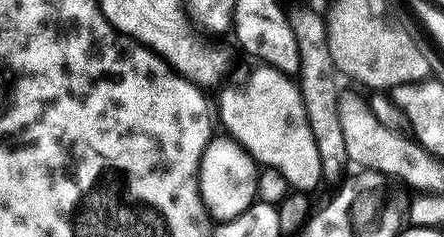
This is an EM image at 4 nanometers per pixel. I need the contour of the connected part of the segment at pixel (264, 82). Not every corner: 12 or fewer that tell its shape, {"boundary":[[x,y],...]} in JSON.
{"boundary":[[264,64],[219,94],[217,122],[260,167],[323,178],[296,79]]}

